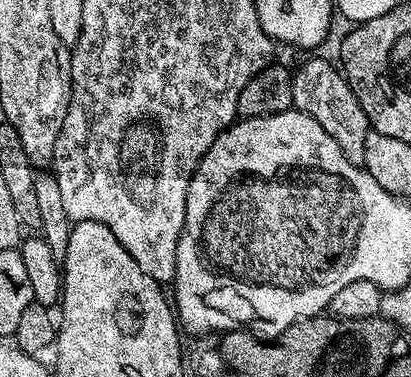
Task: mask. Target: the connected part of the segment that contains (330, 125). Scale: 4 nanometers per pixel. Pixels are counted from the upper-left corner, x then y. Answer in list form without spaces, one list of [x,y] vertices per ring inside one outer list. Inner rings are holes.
[[[312,57],[299,70],[292,74],[292,103],[300,112],[310,115],[342,147],[350,163],[363,166],[364,141],[370,132],[370,126],[354,91],[348,86],[343,72],[335,64]]]

